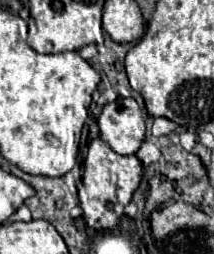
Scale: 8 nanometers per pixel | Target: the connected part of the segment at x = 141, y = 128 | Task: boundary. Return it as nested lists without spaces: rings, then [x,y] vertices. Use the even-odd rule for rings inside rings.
[[[117,98],[115,102],[105,104],[97,124],[101,140],[107,142],[117,154],[137,154],[145,138],[145,118],[133,98]]]

